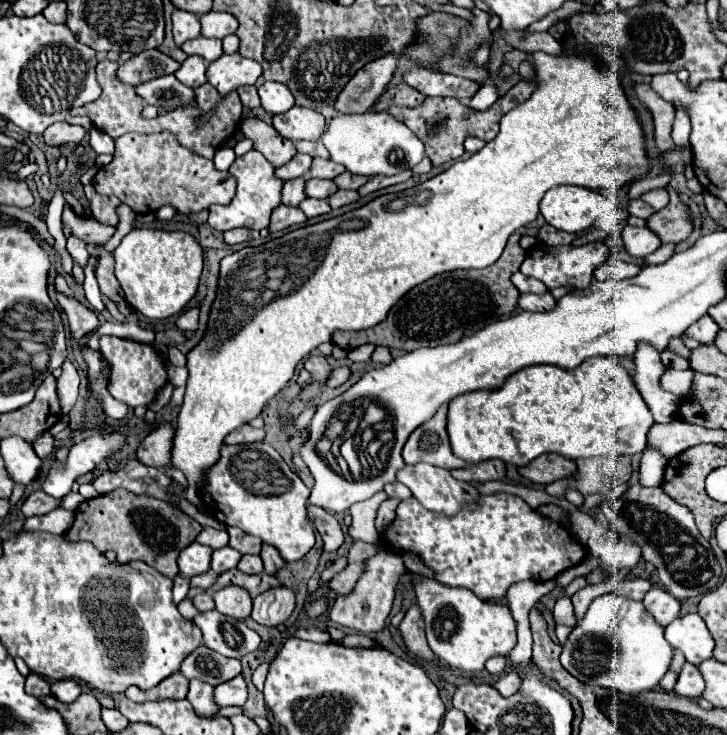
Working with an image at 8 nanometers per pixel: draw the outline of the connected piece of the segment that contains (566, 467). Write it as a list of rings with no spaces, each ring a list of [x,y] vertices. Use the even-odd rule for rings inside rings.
[[[541,454],[527,466],[517,468],[519,474],[533,484],[551,484],[561,478],[571,478],[577,472],[577,466],[573,460],[567,460],[559,454]]]

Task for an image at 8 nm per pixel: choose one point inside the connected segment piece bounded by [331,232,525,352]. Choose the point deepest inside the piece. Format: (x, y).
(438, 312)

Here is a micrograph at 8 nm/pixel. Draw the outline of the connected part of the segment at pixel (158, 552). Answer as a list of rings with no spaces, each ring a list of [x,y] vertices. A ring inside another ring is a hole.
[[[117,488],[109,494],[85,500],[77,514],[71,530],[65,534],[69,540],[89,540],[99,552],[115,550],[117,562],[127,564],[131,560],[143,560],[167,578],[177,576],[177,554],[195,540],[201,532],[201,524],[175,510],[163,500],[151,496],[137,496],[125,488]]]

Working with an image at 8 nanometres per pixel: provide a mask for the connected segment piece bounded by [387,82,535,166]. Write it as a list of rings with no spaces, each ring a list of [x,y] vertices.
[[[519,82],[505,96],[497,98],[497,102],[485,112],[473,112],[469,106],[465,106],[457,98],[427,98],[417,108],[393,106],[393,108],[387,108],[387,112],[391,116],[395,116],[397,120],[401,120],[403,124],[407,124],[423,140],[425,156],[431,160],[431,164],[441,166],[445,162],[451,162],[451,160],[457,160],[457,158],[463,156],[463,140],[467,136],[477,136],[477,138],[483,138],[485,142],[493,140],[499,132],[499,120],[509,110],[513,110],[515,106],[525,102],[531,96],[533,90],[535,90],[533,82]]]

